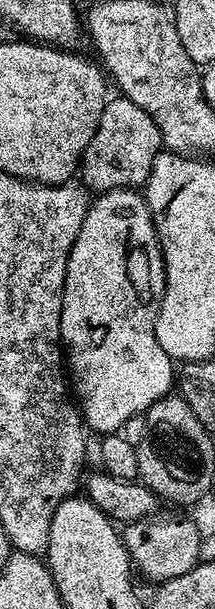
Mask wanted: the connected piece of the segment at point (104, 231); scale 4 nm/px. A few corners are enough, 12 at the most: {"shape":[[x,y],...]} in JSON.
{"shape":[[100,193],[59,323],[84,425],[118,433],[174,389],[146,197]]}

